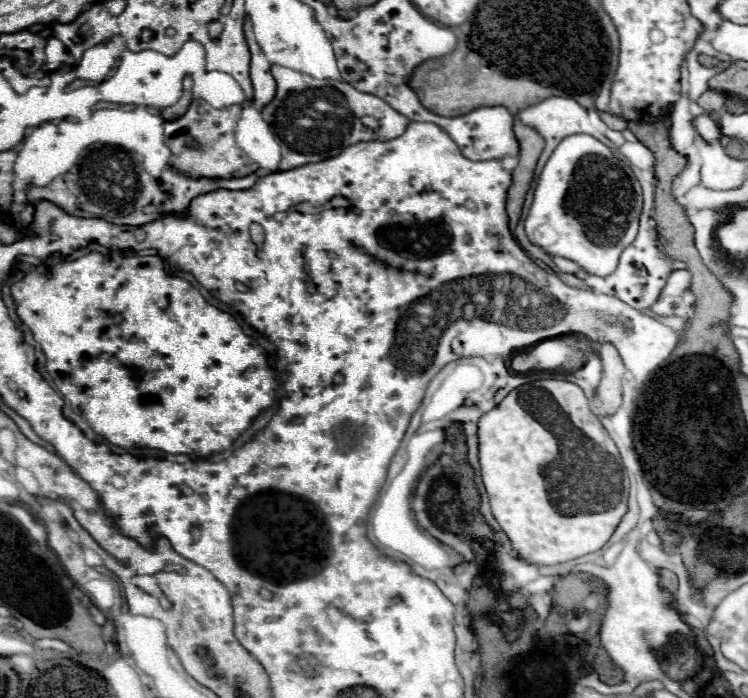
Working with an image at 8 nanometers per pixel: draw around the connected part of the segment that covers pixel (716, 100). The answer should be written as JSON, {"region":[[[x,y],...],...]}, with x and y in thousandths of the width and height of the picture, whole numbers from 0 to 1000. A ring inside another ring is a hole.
{"region":[[[944,129],[944,132],[933,140],[933,149],[936,149],[944,160],[965,160],[965,132]]]}

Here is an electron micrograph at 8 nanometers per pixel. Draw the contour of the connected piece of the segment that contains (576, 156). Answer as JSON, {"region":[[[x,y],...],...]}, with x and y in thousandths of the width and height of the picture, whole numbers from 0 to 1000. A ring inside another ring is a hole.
{"region":[[[770,192],[754,198],[738,218],[735,229],[730,232],[719,255],[714,289],[701,324],[709,347],[727,355],[735,367],[741,367],[741,378],[746,381],[749,390],[770,393],[781,384],[789,393],[813,395],[824,387],[832,358],[848,347],[853,335],[856,307],[858,307],[858,266],[853,264],[853,255],[848,252],[845,241],[829,232],[818,221],[818,215],[794,195]]]}

